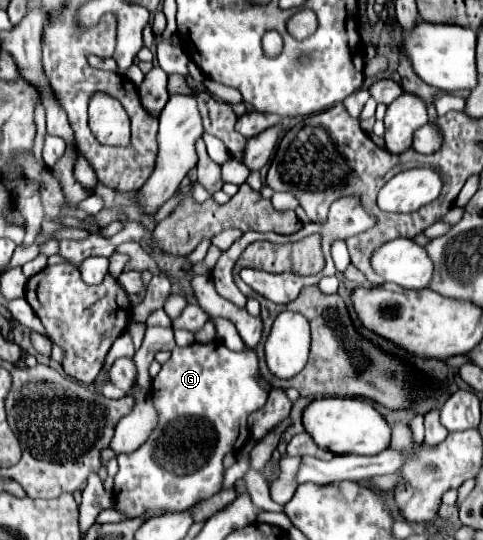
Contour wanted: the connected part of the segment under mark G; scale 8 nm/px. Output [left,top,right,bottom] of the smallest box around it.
[115,341,269,517]

